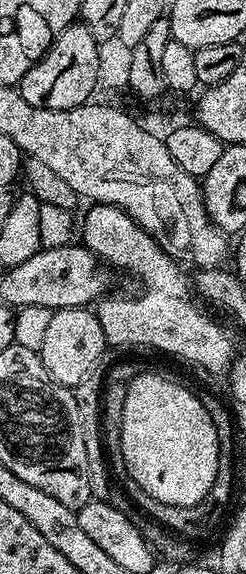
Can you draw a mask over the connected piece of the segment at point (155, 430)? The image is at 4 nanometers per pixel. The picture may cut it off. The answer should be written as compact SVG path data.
M145 372L128 381L121 419L121 458L129 476L140 491L151 494L167 506L195 506L207 498L219 470L219 438L215 422L205 409L204 399L189 388L160 376L157 372Z

